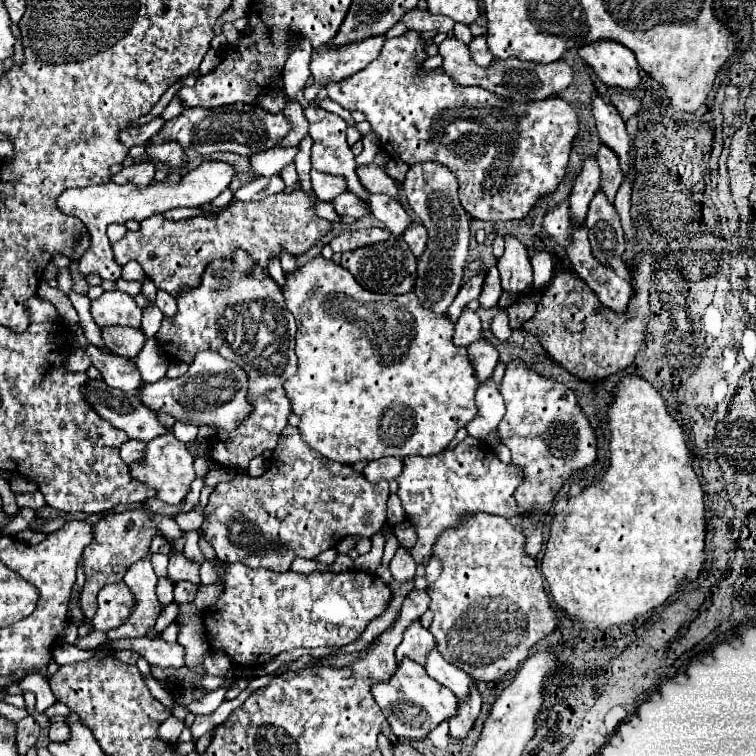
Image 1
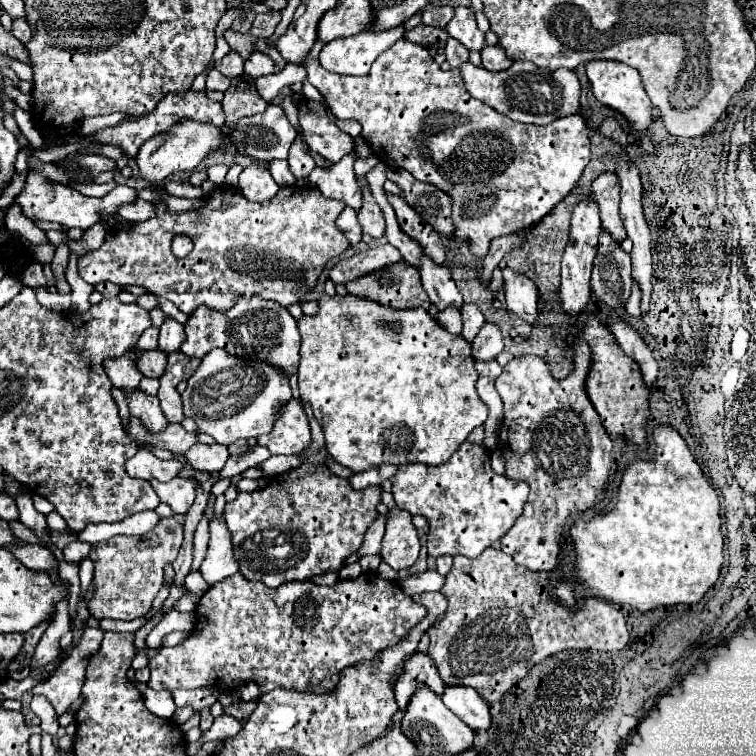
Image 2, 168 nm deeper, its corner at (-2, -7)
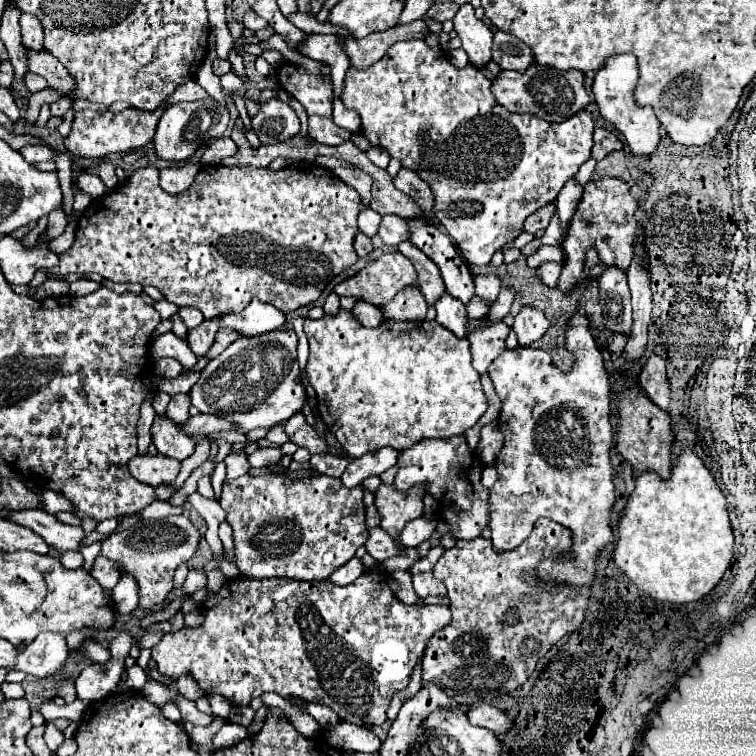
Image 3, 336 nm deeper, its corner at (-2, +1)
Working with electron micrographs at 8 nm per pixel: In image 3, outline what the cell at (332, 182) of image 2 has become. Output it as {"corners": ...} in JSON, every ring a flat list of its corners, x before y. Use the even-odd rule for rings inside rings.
{"corners":[[360,205,360,213,358,213,358,227,362,233,366,233,368,237,374,237,378,233,378,225,380,225,382,215,376,213,370,205]]}

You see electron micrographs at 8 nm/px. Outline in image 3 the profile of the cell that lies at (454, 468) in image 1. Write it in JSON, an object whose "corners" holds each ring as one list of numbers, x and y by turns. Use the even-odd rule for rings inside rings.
{"corners":[[466,437,450,439,426,439,398,457,398,473,394,477,394,487,408,493,414,485,426,485,426,493,432,495,438,505,438,533,452,535,454,539,472,541,480,537,490,523,490,491,482,485,482,461,468,447]]}

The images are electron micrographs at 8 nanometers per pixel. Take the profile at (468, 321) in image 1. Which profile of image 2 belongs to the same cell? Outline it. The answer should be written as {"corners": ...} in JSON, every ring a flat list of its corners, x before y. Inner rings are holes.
{"corners":[[464,303,462,305,462,321,464,321,464,329,462,335,466,341,472,341,478,333,478,329,484,325,484,315,480,313,480,309,472,303]]}

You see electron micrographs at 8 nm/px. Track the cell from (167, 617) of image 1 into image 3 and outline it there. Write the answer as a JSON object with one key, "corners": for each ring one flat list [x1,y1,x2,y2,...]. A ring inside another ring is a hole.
{"corners":[[134,663,132,667,128,667,128,679,126,679,124,689,136,689,136,691,140,691,140,689,144,689,148,683,150,683,150,679,148,679,148,675,144,673,144,669,140,669,138,663]]}

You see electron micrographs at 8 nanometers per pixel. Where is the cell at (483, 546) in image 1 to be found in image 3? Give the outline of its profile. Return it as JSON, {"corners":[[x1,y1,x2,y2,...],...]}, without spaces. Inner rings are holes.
{"corners":[[540,519,528,541,512,551,496,551,492,547,492,541,484,537,476,537,474,541,458,541,452,549,448,549,434,565,434,577,448,587,452,621,450,625,446,625,446,629,434,633,434,637,426,645,426,653,422,659,422,683,434,681,442,689,446,689,448,695,452,695,456,705,476,705,482,701,490,701,522,685,534,671,538,659,554,643,558,643,558,639,574,633,586,619,592,599,590,587,550,583,540,579,538,575,532,585,524,577,526,571,538,567,548,557,570,557,572,541,574,539,568,529,550,519]]}

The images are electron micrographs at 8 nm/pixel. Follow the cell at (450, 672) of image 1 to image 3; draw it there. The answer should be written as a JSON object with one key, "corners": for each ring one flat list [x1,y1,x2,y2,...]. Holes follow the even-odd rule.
{"corners":[[482,703,482,705,474,705,474,707,466,707,464,705,464,713,468,717,468,721,472,725,478,725,478,727,486,727,494,733,506,733,510,729,510,721,506,717,504,711,488,705,488,703]]}

